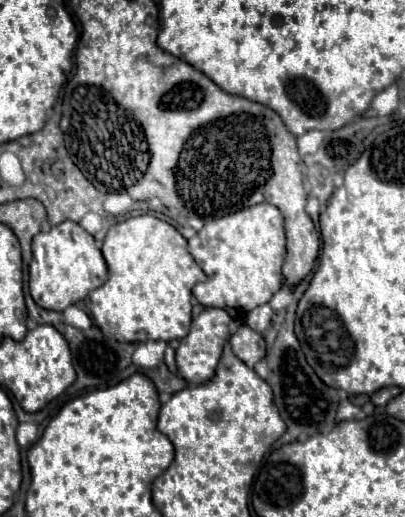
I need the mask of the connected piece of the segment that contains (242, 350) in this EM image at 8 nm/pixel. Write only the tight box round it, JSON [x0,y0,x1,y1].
[231,326,267,368]

